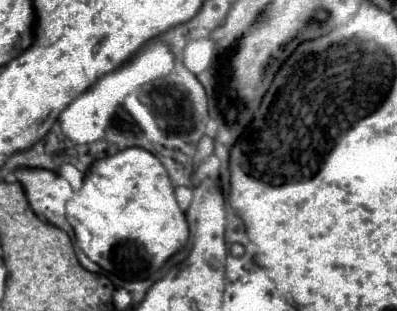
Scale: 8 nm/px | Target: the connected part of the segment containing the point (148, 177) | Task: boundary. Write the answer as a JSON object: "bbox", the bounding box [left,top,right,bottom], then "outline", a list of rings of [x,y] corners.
{"bbox":[65,148,189,280],"outline":[[[125,148],[115,156],[97,160],[91,166],[91,176],[85,178],[83,188],[73,188],[73,198],[65,204],[65,222],[67,226],[73,226],[79,248],[105,272],[111,272],[121,280],[147,280],[189,240],[189,226],[175,200],[175,190],[167,178],[167,170],[143,148]]]}

